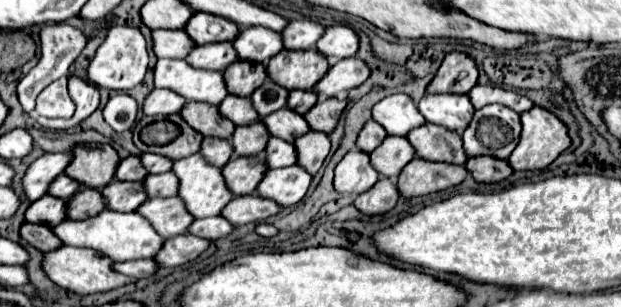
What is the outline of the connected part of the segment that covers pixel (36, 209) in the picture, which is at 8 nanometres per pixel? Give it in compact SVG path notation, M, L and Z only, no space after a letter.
M44 195L42 199L30 203L30 207L24 213L24 219L28 223L40 223L46 227L54 227L66 219L66 201Z

